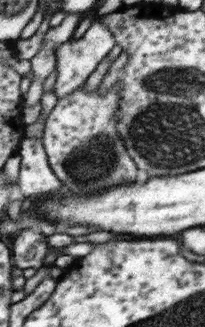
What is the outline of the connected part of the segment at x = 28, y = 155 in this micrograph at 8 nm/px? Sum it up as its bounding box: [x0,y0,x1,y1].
[16,137,59,204]

